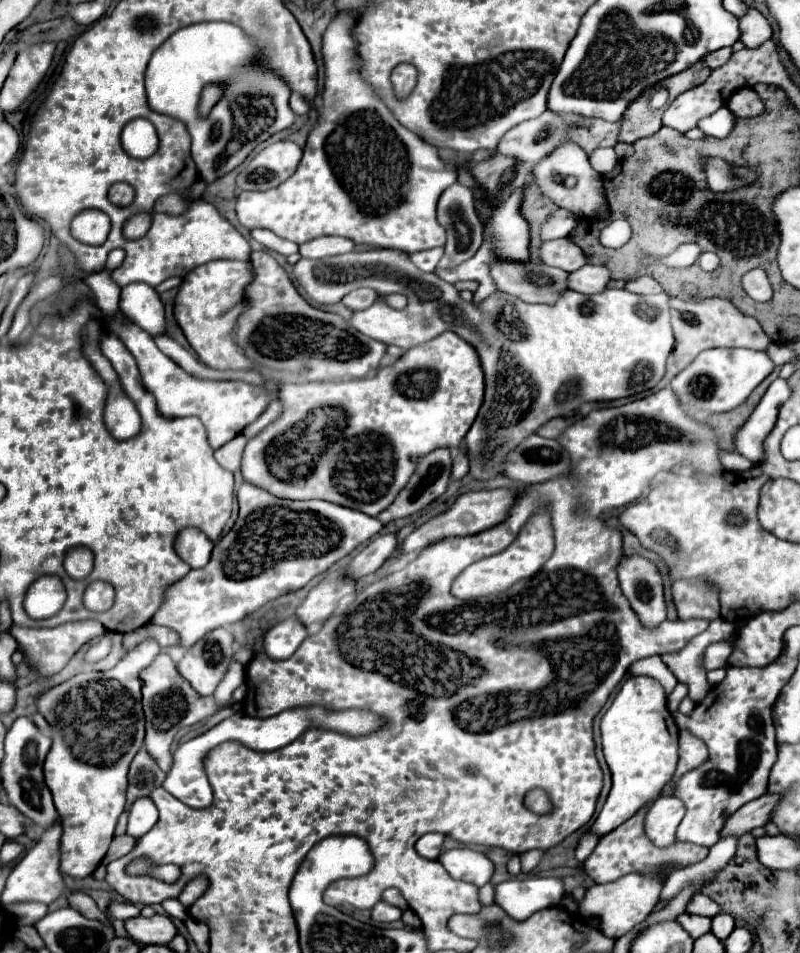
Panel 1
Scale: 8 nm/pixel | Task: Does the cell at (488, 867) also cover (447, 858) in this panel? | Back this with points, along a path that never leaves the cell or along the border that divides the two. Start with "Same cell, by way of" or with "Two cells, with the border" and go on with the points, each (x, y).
Same cell, by way of (467, 861)

